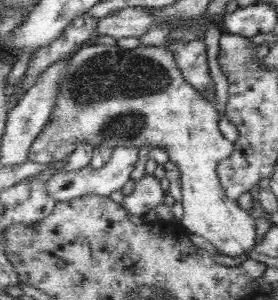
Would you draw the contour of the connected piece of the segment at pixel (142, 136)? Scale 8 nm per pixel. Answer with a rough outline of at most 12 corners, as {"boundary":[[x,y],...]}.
{"boundary":[[168,46],[73,53],[40,164],[82,143],[162,147],[180,224],[238,257],[254,214],[216,171],[233,143]]}

